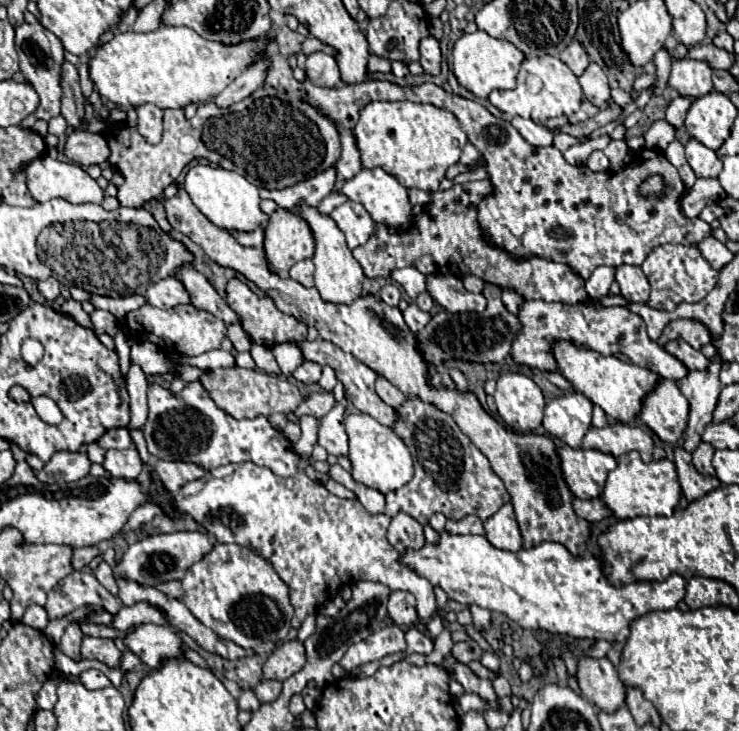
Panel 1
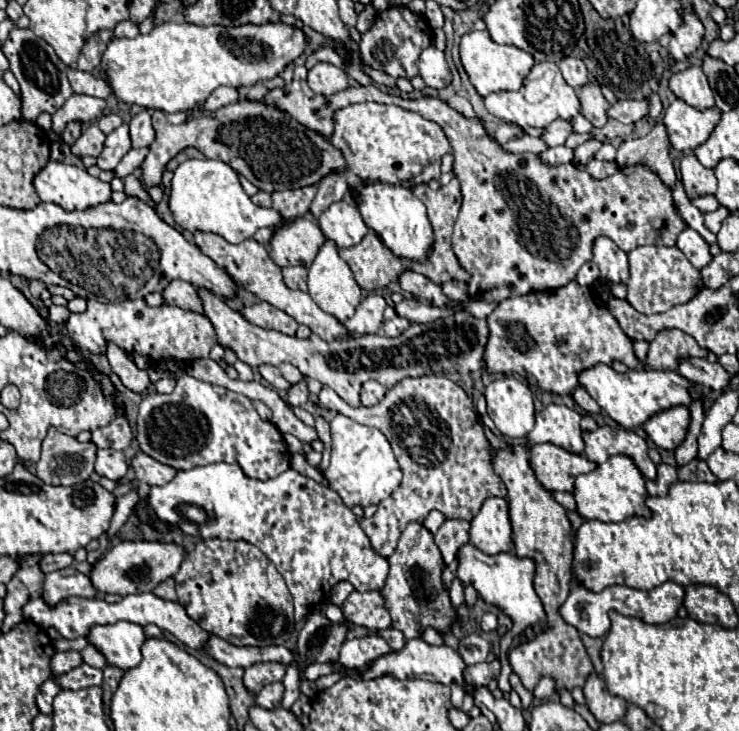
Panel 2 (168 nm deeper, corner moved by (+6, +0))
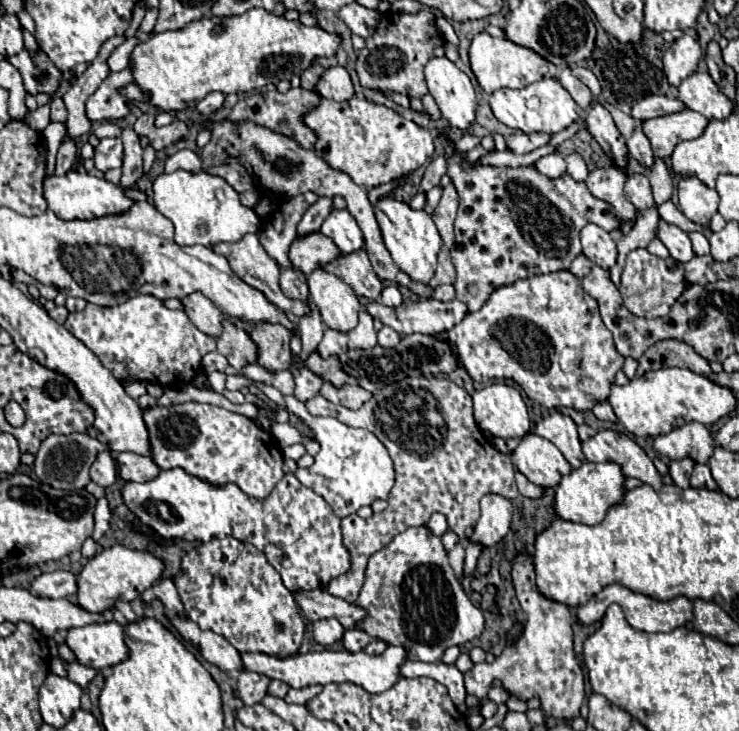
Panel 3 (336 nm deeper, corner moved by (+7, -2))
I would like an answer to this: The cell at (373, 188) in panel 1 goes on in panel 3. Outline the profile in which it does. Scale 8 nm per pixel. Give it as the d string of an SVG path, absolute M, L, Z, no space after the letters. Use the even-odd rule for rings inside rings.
M384 197L374 205L374 213L378 219L378 225L382 229L384 235L384 243L386 249L390 251L394 263L408 273L414 281L420 283L428 283L434 275L436 269L436 255L442 247L442 239L438 235L438 229L432 221L432 217L424 211L424 209L412 209L408 203L392 199L392 197Z

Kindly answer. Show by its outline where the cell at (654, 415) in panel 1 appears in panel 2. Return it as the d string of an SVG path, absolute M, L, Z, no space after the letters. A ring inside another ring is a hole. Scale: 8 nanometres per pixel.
M671 407L653 415L643 425L643 429L657 447L673 451L683 443L689 429L689 421L691 415L687 407Z

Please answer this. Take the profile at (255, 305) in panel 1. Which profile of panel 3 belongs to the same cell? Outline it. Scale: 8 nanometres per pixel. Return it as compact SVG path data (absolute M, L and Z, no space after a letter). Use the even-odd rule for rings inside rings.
M256 323L252 339L260 349L258 363L270 371L290 367L290 339L292 331L280 323Z

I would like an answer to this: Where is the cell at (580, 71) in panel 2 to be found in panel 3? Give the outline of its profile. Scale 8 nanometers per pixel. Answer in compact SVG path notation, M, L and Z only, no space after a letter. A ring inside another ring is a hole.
M564 67L558 75L558 81L564 85L564 89L574 97L574 101L580 105L580 107L590 107L592 103L592 95L590 95L590 89L572 73L570 67Z

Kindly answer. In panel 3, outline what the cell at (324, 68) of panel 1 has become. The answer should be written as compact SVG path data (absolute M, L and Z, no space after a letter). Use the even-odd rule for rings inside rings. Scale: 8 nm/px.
M344 67L326 69L316 83L316 93L332 101L346 101L354 97L354 87L348 71Z

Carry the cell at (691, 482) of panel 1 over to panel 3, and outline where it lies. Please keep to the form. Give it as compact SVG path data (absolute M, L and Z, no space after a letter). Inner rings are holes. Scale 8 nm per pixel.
M696 463L694 471L692 471L692 477L690 477L690 485L700 487L700 489L718 489L716 481L710 475L708 465L702 465L702 463Z

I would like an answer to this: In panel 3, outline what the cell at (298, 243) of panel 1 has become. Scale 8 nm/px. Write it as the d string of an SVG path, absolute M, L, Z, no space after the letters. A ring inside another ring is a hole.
M320 231L296 237L290 245L288 257L292 261L292 267L302 273L312 273L316 267L324 267L326 263L334 261L340 255L340 249L334 245L334 241Z

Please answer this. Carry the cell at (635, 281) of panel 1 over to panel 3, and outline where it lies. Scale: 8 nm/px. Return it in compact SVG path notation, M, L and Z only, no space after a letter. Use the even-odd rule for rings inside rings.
M588 223L582 233L582 253L598 267L602 269L612 269L616 265L616 241L612 239L612 235L604 229L600 229L598 225Z

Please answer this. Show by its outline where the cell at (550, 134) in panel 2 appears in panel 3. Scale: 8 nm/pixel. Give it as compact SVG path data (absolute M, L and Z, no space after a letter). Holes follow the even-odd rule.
M516 131L514 135L510 135L506 139L506 143L512 149L512 153L522 155L522 153L530 153L530 151L534 151L538 147L544 147L550 139L552 139L550 133L530 133L530 135L526 135L522 131Z

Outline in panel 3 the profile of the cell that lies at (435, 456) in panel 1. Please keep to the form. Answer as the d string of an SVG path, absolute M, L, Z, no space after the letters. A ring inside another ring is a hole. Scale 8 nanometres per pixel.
M406 377L376 391L358 411L334 405L320 395L306 401L306 407L310 415L336 417L350 427L372 431L390 451L396 469L396 485L392 487L388 507L382 513L374 513L370 519L360 519L358 515L342 519L344 545L352 555L352 567L346 575L330 581L328 593L334 597L356 601L370 555L386 547L404 529L426 525L432 513L442 513L448 519L450 529L460 539L468 539L478 521L478 503L484 495L496 493L506 499L518 497L510 457L500 453L492 441L478 431L472 397L464 387L458 387L452 381L438 377Z

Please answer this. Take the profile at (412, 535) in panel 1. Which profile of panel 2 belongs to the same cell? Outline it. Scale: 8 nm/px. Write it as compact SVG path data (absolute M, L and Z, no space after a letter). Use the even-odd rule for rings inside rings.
M409 523L401 533L397 549L387 557L387 561L389 575L379 593L385 599L385 609L391 613L393 629L399 629L407 639L415 639L421 637L427 627L445 633L459 621L449 589L445 589L441 581L445 563L439 547L433 541L433 533L429 533L421 523Z

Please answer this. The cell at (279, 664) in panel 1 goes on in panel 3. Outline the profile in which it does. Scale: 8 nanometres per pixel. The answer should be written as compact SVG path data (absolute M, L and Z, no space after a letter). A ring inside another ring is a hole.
M242 671L238 677L238 697L244 701L244 705L256 705L262 703L266 697L270 679L266 675Z

